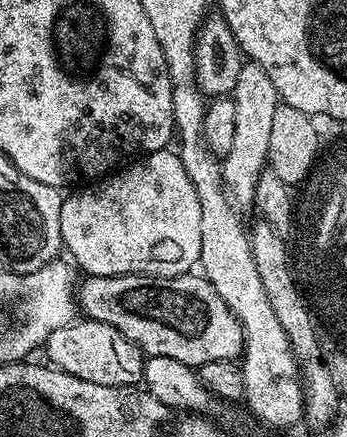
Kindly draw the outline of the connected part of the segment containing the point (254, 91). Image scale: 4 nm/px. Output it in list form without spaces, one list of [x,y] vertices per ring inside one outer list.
[[[245,60],[238,71],[238,83],[230,94],[234,103],[234,144],[222,159],[224,184],[235,204],[252,205],[256,199],[256,188],[260,174],[265,172],[270,151],[270,127],[274,120],[276,106],[281,104],[278,91],[270,75],[258,67],[258,63]]]

